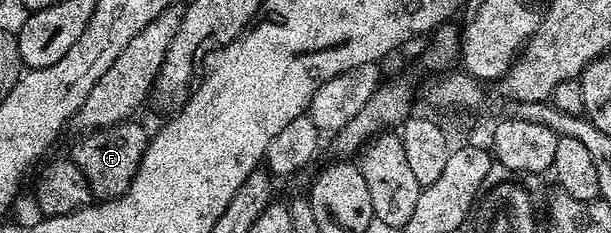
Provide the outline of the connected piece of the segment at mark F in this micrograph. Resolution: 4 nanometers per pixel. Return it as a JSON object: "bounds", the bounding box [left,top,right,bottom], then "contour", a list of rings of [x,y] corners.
{"bounds":[70,119,150,200],"contour":[[[130,119],[123,124],[89,131],[85,140],[80,140],[73,146],[70,158],[82,170],[82,174],[86,174],[88,184],[97,197],[117,200],[119,196],[126,194],[130,182],[136,177],[142,154],[148,148],[150,139],[150,132],[136,123],[135,119]]]}

